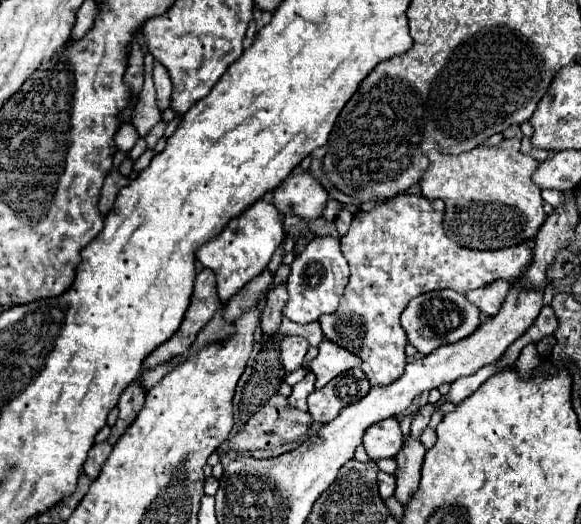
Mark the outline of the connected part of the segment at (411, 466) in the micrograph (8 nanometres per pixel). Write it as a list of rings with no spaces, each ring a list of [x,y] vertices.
[[[409,436],[403,442],[403,448],[399,450],[399,454],[395,456],[395,460],[397,460],[395,498],[403,506],[413,498],[415,490],[419,488],[419,476],[421,476],[421,466],[423,466],[425,452],[427,452],[427,448],[421,444],[421,440]]]

